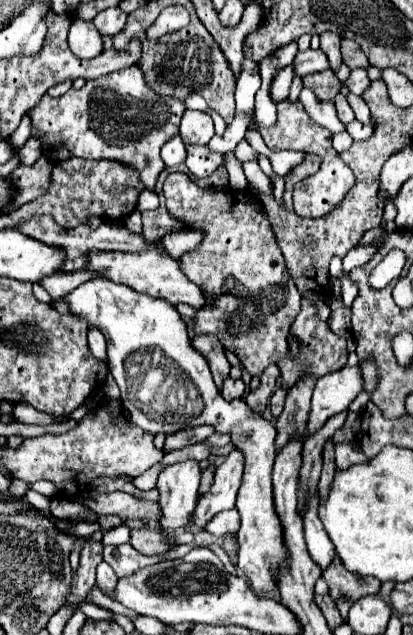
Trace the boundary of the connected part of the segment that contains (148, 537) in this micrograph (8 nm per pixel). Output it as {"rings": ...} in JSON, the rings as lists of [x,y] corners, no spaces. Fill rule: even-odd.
{"rings":[[[130,530],[130,544],[140,554],[146,554],[146,556],[160,556],[178,546],[171,539],[165,539],[158,532],[150,532],[150,530]]]}

